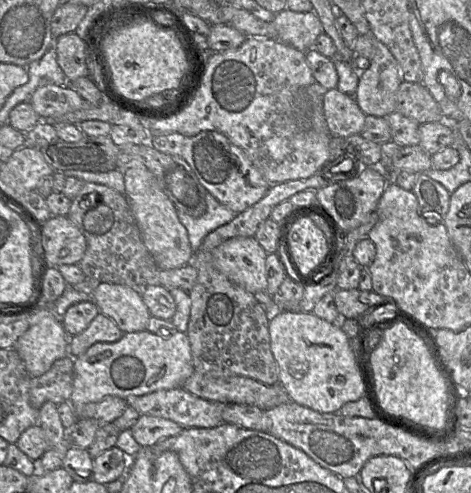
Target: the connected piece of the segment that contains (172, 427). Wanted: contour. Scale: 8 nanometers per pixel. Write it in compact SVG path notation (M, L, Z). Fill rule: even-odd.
M140 415L130 429L142 448L152 447L159 440L176 436L183 431L183 427L171 420L149 415Z

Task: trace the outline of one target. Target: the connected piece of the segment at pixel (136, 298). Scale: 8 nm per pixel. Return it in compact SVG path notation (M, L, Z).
M100 283L93 285L90 292L100 312L112 319L123 333L146 330L151 314L140 289Z

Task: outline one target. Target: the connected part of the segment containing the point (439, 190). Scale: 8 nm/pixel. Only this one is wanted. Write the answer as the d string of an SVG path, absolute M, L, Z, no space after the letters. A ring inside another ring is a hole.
M424 174L418 175L412 191L417 197L422 215L430 223L444 223L451 193L441 183Z

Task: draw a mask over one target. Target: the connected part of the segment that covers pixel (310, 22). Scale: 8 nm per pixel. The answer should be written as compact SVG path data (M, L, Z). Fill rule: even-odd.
M286 7L275 14L272 24L279 41L303 52L311 49L323 32L322 24L313 10L295 12Z

